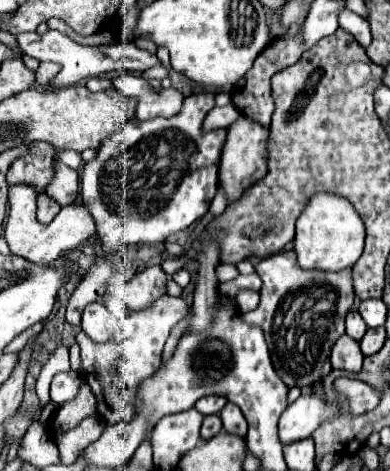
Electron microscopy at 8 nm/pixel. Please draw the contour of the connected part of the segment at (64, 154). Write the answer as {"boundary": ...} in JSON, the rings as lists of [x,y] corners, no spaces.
{"boundary":[[[64,149],[64,151],[56,151],[56,159],[60,159],[60,163],[64,163],[64,165],[68,165],[70,169],[80,169],[82,167],[82,155],[78,153],[78,151],[68,151],[68,149]]]}

